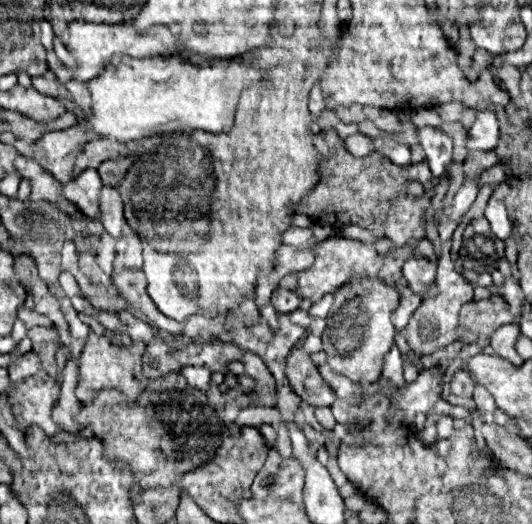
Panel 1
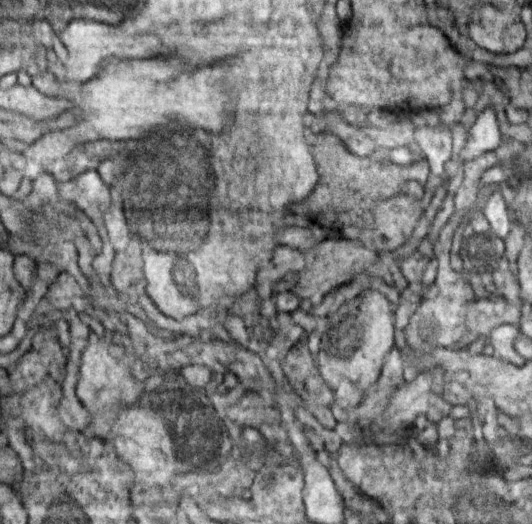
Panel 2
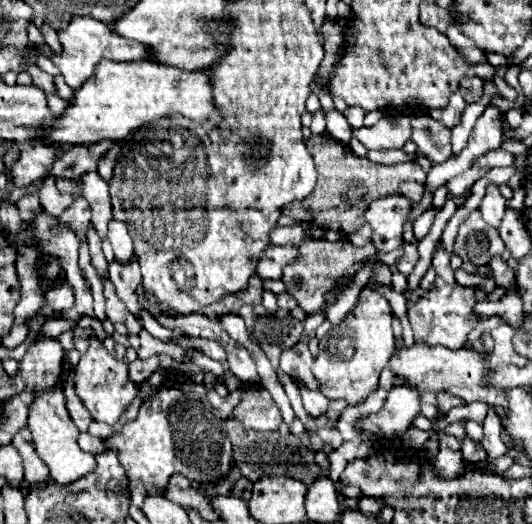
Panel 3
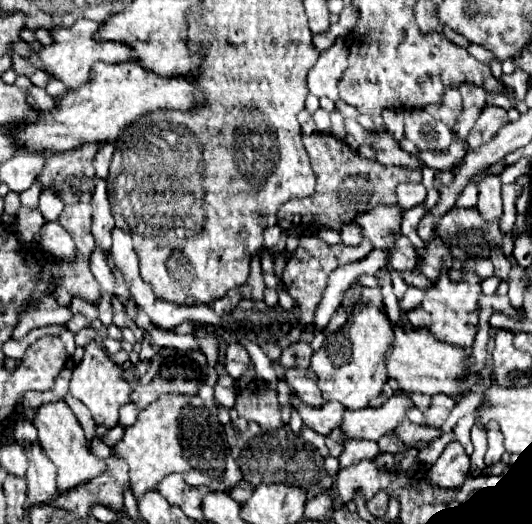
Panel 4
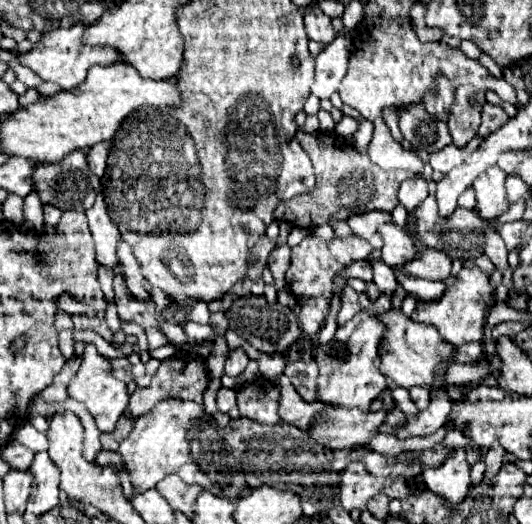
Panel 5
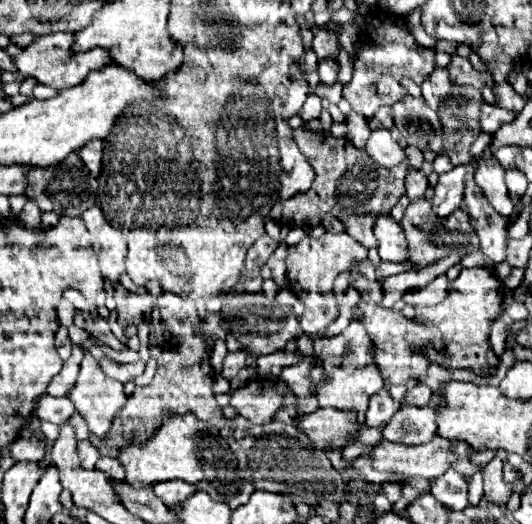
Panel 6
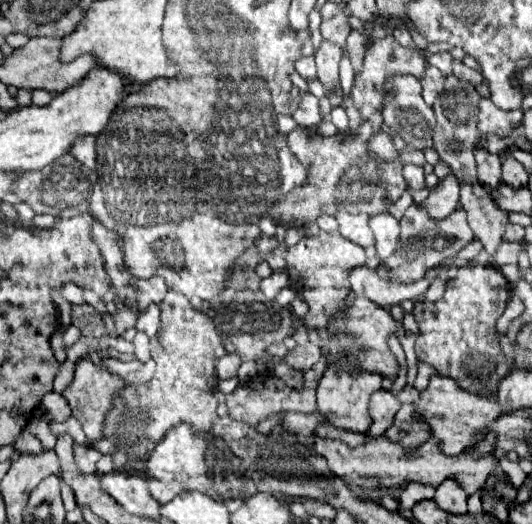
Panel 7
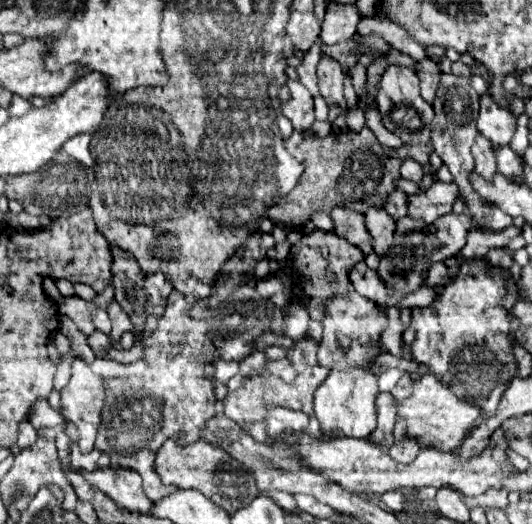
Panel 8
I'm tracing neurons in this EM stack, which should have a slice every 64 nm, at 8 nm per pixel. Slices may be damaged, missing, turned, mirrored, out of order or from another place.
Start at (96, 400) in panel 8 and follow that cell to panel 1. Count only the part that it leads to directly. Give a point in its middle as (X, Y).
(100, 366)

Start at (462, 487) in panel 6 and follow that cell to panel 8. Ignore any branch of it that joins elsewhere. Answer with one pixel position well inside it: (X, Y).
(449, 502)

